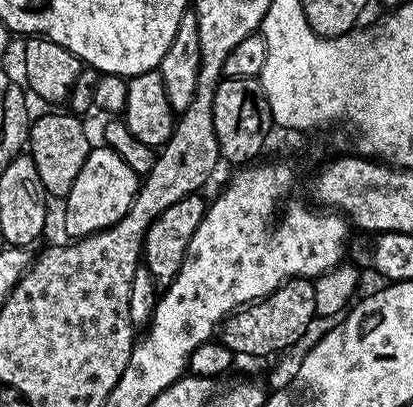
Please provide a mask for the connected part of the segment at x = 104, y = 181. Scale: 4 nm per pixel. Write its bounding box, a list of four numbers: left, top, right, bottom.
[62,145,140,240]

